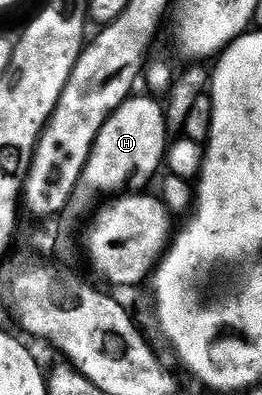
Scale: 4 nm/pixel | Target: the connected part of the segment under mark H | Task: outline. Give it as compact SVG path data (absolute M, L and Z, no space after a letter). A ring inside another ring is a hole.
M133 94L102 125L86 161L84 187L88 186L92 191L112 191L108 193L120 193L127 188L129 192L140 193L147 188L144 186L148 182L149 186L161 174L170 142L167 113L161 100L159 103L151 99L156 97L148 95ZM127 183L128 187L124 187Z

